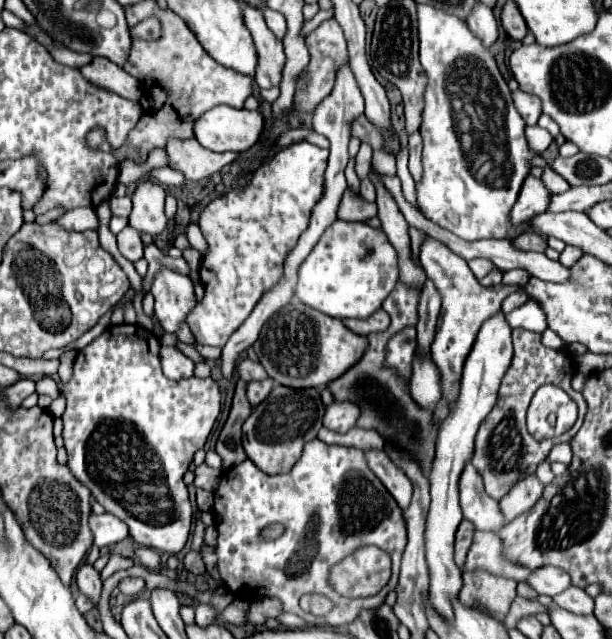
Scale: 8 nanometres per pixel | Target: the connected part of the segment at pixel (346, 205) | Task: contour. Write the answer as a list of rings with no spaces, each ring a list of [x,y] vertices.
[[[346,191],[342,201],[340,201],[340,211],[338,217],[346,221],[368,221],[370,217],[376,217],[376,205],[368,203],[360,197],[356,197],[352,191]]]

